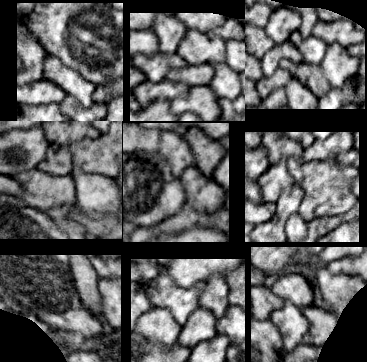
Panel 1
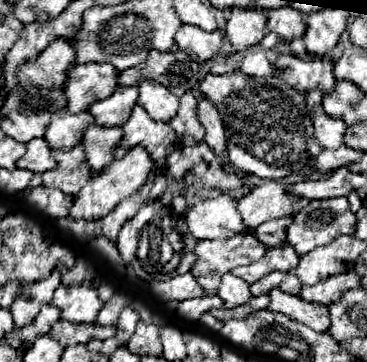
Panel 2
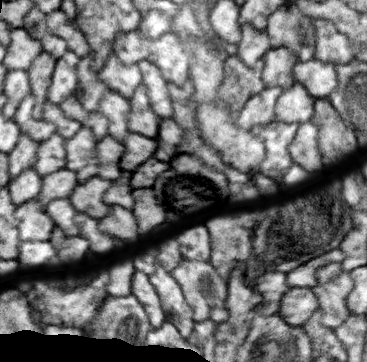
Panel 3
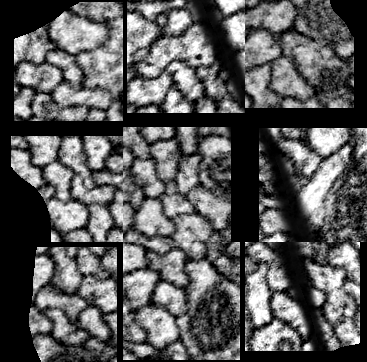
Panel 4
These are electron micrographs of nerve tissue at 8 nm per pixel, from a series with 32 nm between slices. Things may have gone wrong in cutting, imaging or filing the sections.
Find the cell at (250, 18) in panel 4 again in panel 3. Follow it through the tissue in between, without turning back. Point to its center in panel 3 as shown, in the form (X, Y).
(319, 78)

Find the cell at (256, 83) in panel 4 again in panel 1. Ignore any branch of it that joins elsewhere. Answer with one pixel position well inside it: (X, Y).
(163, 293)

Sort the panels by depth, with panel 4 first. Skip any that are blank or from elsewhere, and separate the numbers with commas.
4, 3, 1, 2

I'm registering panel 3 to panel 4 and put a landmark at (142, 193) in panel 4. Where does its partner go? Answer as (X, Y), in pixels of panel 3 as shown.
(94, 170)

